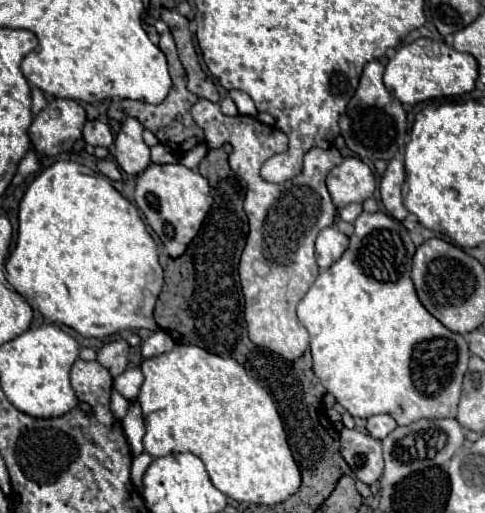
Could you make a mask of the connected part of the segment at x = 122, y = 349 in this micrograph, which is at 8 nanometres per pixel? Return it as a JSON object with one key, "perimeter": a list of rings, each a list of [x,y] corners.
{"perimeter":[[[117,340],[117,342],[105,344],[99,350],[97,360],[111,372],[113,378],[117,378],[127,368],[127,362],[129,362],[127,354],[129,354],[129,344],[125,340]]]}

